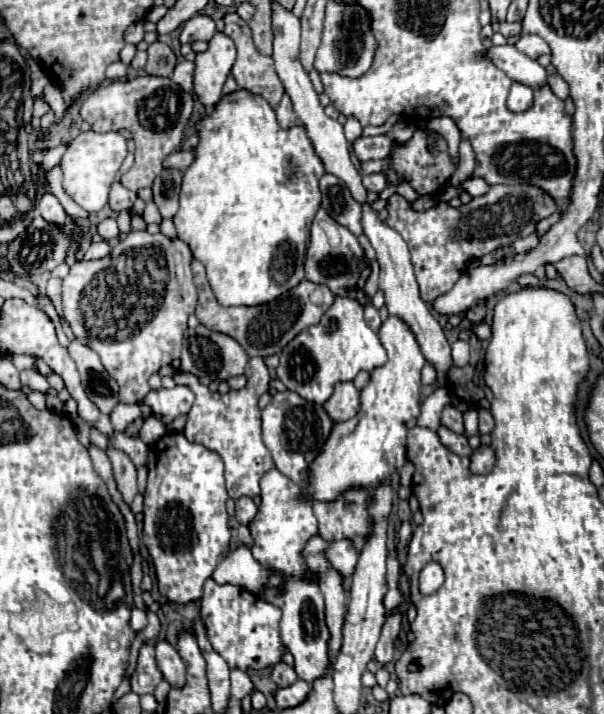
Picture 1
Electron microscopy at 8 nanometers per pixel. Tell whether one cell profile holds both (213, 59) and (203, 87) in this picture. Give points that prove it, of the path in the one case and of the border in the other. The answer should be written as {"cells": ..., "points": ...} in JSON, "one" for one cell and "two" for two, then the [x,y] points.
{"cells":"one","points":[[209,72]]}

